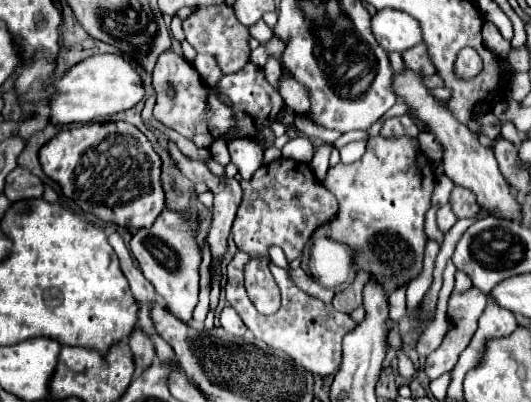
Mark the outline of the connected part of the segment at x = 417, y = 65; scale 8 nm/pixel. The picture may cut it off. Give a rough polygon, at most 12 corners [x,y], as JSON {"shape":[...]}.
{"shape":[[423,44],[405,50],[403,62],[409,70],[429,76],[436,72]]}

